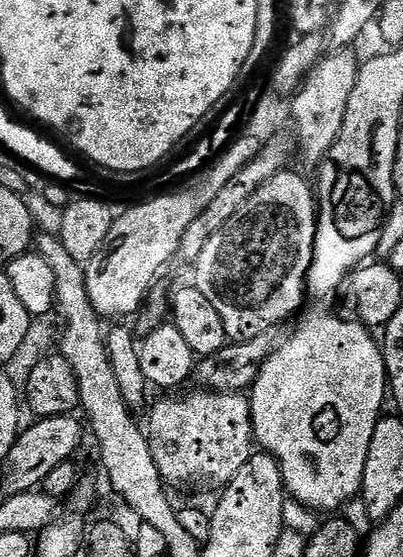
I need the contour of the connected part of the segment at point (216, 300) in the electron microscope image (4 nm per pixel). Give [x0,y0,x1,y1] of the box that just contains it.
[195,172,319,342]

